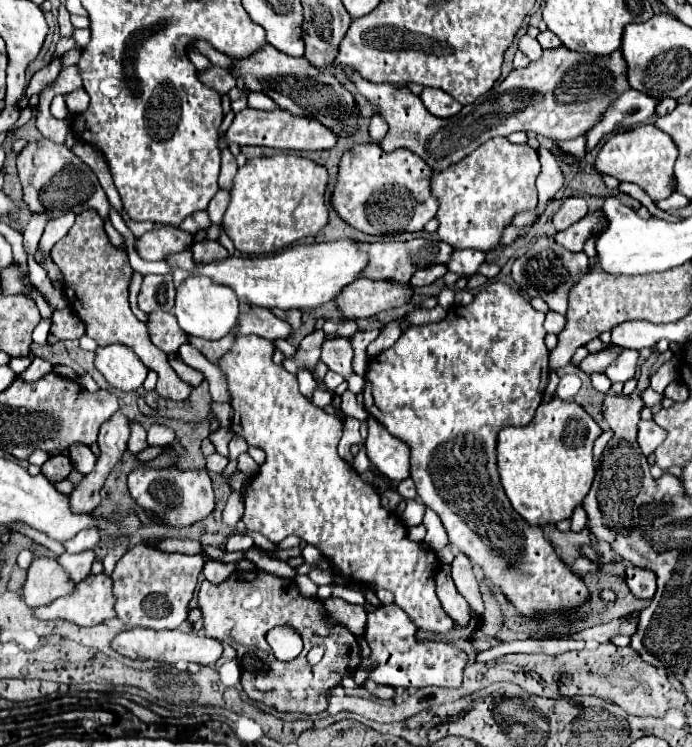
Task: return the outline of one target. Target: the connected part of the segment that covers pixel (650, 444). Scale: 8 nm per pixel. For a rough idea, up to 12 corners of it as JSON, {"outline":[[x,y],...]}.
{"outline":[[653,419],[639,421],[637,443],[651,455],[665,431]]}

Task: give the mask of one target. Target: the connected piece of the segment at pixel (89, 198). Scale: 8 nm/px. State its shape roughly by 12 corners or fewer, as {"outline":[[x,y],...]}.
{"outline":[[63,143],[17,155],[23,201],[51,221],[93,209],[109,219],[95,173]]}

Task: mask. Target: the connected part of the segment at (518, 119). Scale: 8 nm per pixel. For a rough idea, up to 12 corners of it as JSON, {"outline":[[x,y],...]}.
{"outline":[[561,45],[433,117],[409,89],[339,69],[381,109],[383,151],[439,171],[487,139],[579,137],[629,89],[619,51]]}

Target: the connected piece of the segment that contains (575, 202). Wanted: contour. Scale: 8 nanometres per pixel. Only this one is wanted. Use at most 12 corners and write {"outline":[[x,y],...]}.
{"outline":[[569,197],[553,215],[553,227],[565,231],[585,215],[587,201]]}

